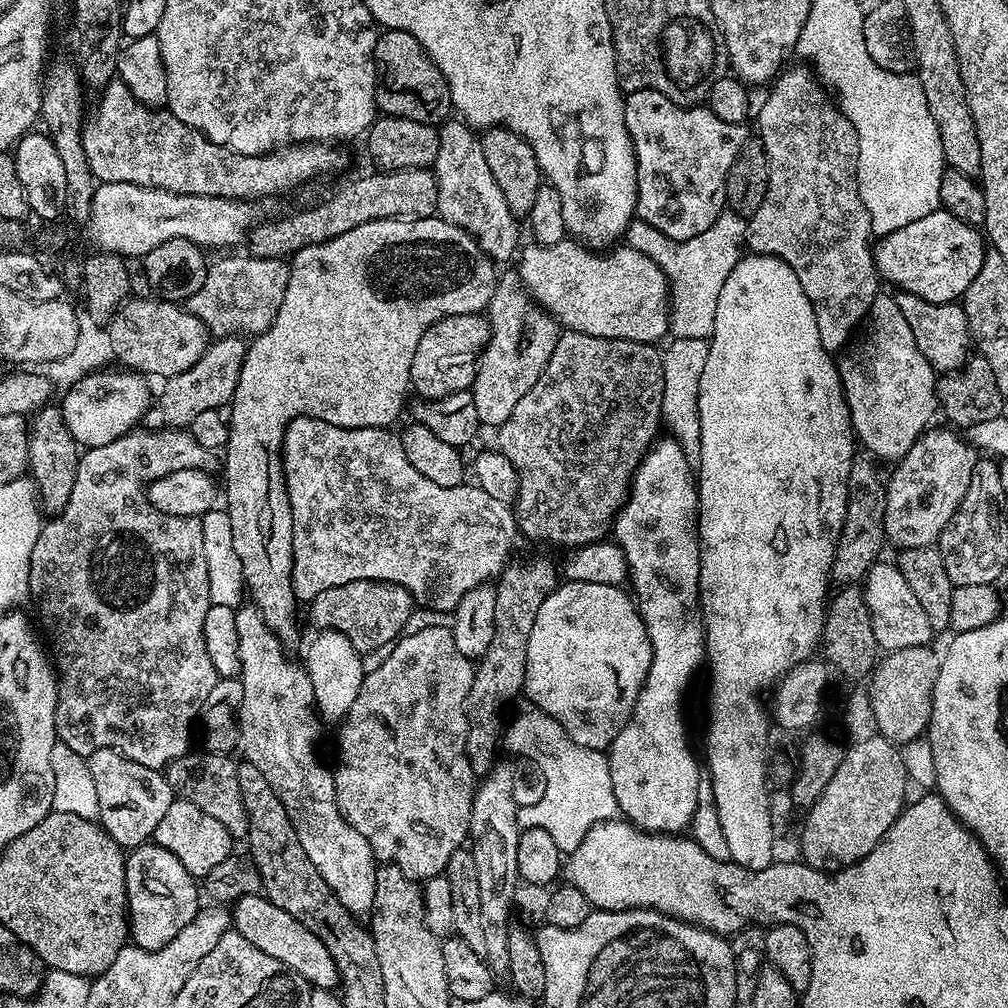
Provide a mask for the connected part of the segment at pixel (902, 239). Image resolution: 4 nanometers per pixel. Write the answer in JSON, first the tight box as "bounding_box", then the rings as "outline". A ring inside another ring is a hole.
{"bounding_box":[874,210,986,304],"outline":[[[943,210],[926,214],[926,218],[918,218],[918,222],[902,226],[902,230],[879,237],[874,244],[876,271],[881,281],[900,284],[896,286],[931,304],[959,301],[970,282],[978,278],[985,251],[986,241],[979,227]]]}

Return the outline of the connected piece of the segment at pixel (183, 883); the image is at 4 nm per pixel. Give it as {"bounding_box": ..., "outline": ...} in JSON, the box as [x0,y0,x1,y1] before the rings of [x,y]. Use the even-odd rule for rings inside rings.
{"bounding_box":[124,842,202,950],"outline":[[[155,842],[131,849],[127,853],[124,869],[131,943],[138,948],[158,950],[166,946],[166,942],[170,942],[170,938],[174,938],[174,934],[178,934],[178,930],[189,924],[200,911],[202,892],[197,877],[191,876],[170,850]]]}

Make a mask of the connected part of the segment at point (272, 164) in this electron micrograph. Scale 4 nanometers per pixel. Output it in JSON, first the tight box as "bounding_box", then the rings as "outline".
{"bounding_box":[82,78,348,202],"outline":[[[113,78],[99,93],[96,121],[83,125],[82,146],[93,176],[101,184],[126,182],[191,196],[225,196],[260,202],[263,196],[288,192],[307,180],[340,172],[348,160],[328,142],[287,144],[266,156],[243,156],[190,134],[167,110],[153,110],[138,102],[123,79]]]}

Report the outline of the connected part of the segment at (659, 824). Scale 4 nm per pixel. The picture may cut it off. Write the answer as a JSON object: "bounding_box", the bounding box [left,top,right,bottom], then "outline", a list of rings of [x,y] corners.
{"bounding_box":[607,438,706,834],"outline":[[[674,438],[657,439],[649,452],[644,455],[644,461],[638,466],[636,475],[632,478],[632,486],[628,494],[624,507],[616,513],[614,521],[614,540],[620,545],[624,552],[624,557],[628,563],[628,575],[630,577],[631,595],[634,597],[636,611],[639,613],[640,621],[644,624],[644,629],[648,635],[649,646],[652,648],[652,660],[648,664],[648,677],[644,679],[644,686],[640,690],[640,697],[636,700],[636,707],[632,710],[630,726],[626,726],[619,732],[610,747],[607,749],[608,770],[610,772],[610,782],[614,788],[614,798],[619,815],[627,820],[629,824],[634,824],[645,832],[662,832],[665,834],[680,834],[685,831],[684,827],[692,820],[692,815],[696,812],[696,807],[700,804],[700,776],[702,780],[702,768],[692,761],[692,752],[688,749],[688,740],[684,737],[684,720],[680,717],[680,703],[684,700],[684,691],[688,688],[688,683],[692,680],[692,675],[700,668],[700,663],[706,660],[706,628],[699,619],[688,620],[688,611],[692,608],[692,599],[697,599],[700,587],[700,537],[698,535],[698,480],[694,475],[693,461],[682,450],[682,446]]]}

